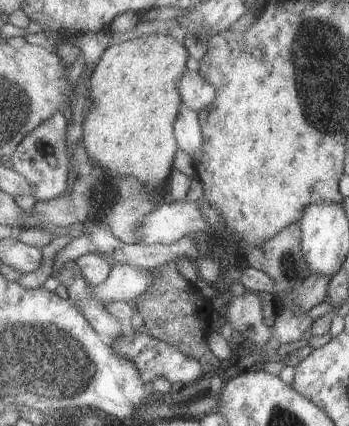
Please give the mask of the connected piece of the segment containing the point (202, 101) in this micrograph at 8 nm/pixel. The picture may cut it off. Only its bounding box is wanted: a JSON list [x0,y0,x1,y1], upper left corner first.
[177,70,218,113]

